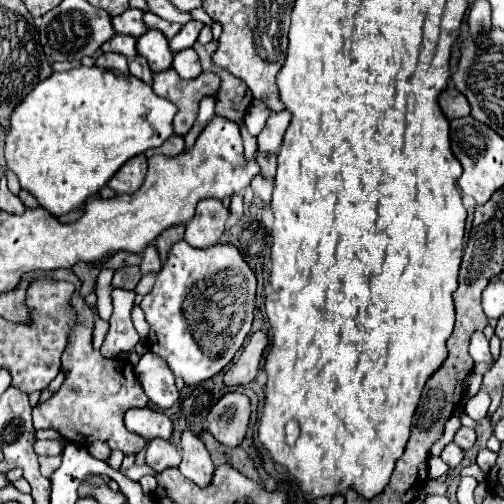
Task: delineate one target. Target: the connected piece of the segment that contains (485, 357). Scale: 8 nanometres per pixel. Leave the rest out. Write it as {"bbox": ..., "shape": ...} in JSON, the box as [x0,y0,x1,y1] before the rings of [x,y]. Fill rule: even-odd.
{"bbox":[469,332,491,362],"shape":[[[473,332],[469,338],[469,354],[475,362],[491,362],[489,352],[489,340],[483,336],[483,332]]]}

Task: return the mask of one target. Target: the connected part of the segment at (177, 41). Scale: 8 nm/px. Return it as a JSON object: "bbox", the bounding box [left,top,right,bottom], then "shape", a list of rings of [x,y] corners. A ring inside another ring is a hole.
{"bbox":[169,20,203,52],"shape":[[[193,20],[193,22],[185,24],[185,26],[179,30],[179,34],[169,40],[171,52],[181,52],[181,50],[193,46],[195,40],[197,40],[197,36],[199,36],[199,30],[201,30],[201,28],[203,28],[203,24],[201,24],[199,20]]]}

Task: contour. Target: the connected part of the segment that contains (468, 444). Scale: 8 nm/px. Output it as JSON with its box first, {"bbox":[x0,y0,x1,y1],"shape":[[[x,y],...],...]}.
{"bbox":[453,428,475,450],"shape":[[[459,428],[453,440],[455,440],[463,450],[469,450],[469,448],[473,448],[473,444],[475,444],[475,430],[473,430],[473,428]]]}

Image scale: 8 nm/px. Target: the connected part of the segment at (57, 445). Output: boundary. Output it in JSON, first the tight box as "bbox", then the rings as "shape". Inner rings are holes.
{"bbox":[33,440,64,456],"shape":[[[37,440],[37,442],[33,444],[33,450],[37,452],[38,456],[55,456],[60,455],[62,453],[64,445],[64,440]]]}

